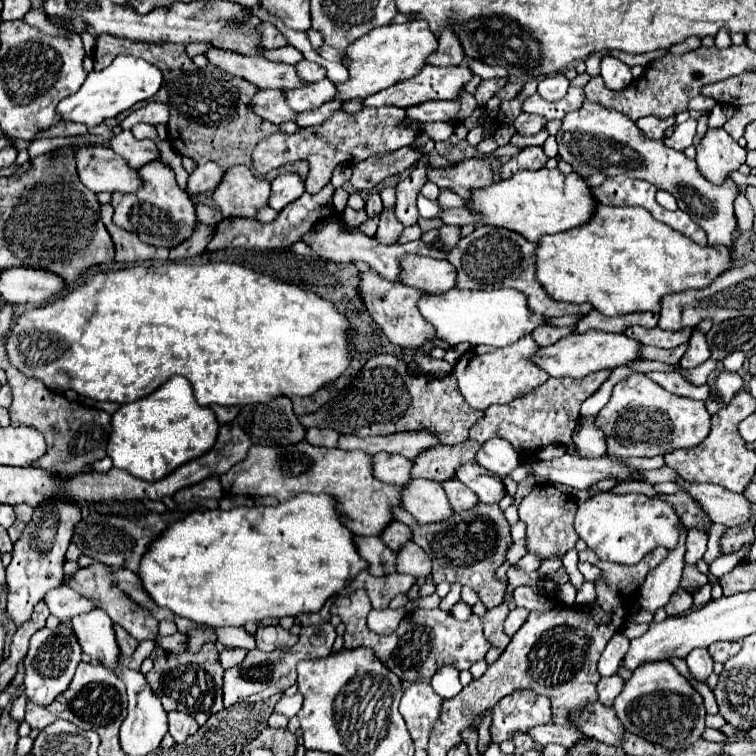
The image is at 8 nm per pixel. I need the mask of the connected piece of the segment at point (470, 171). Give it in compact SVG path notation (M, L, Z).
M493 153L479 159L467 159L461 165L449 167L449 169L435 169L431 165L427 168L429 181L437 183L441 189L449 187L457 191L463 199L471 199L471 189L493 185Z

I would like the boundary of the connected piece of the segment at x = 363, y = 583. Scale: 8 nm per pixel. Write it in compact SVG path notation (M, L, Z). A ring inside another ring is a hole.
M363 571L359 577L355 577L355 581L349 583L347 589L365 589L373 609L387 609L389 601L401 591L409 591L413 583L415 577L407 577L401 573L395 573L391 577L373 577L371 573Z

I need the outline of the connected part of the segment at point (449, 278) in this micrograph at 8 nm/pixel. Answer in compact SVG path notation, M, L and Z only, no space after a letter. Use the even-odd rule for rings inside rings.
M403 257L403 283L425 293L441 295L455 289L457 273L447 259Z

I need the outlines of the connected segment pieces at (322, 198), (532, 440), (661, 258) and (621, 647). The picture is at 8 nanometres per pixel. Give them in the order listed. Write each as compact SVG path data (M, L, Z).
M327 183L319 193L303 193L297 201L287 205L279 217L271 223L261 223L255 219L223 219L215 227L215 235L211 243L207 245L207 251L217 251L217 249L229 249L229 247L241 247L241 249L287 249L295 241L301 241L305 233L311 231L311 227L335 213L333 209L333 193L335 187Z
M599 371L591 373L579 381L571 381L569 377L549 377L535 393L529 393L527 397L515 399L507 405L491 405L485 411L485 417L471 427L469 437L477 439L479 443L485 443L493 437L507 439L521 455L535 455L537 449L547 447L551 443L555 445L571 445L573 439L573 429L579 419L579 405L591 397L607 379L611 371Z
M597 205L597 213L591 223L579 229L541 237L537 253L537 281L545 287L545 291L551 297L569 303L587 301L607 317L621 315L621 311L659 313L659 303L665 295L683 293L687 289L705 289L731 267L733 267L733 251L729 247L725 245L701 247L683 233L653 219L651 213L643 207Z
M615 633L605 651L601 653L601 659L599 659L599 673L601 675L615 675L617 669L621 667L621 661L625 659L627 655L627 649L629 649L629 639L621 633Z

